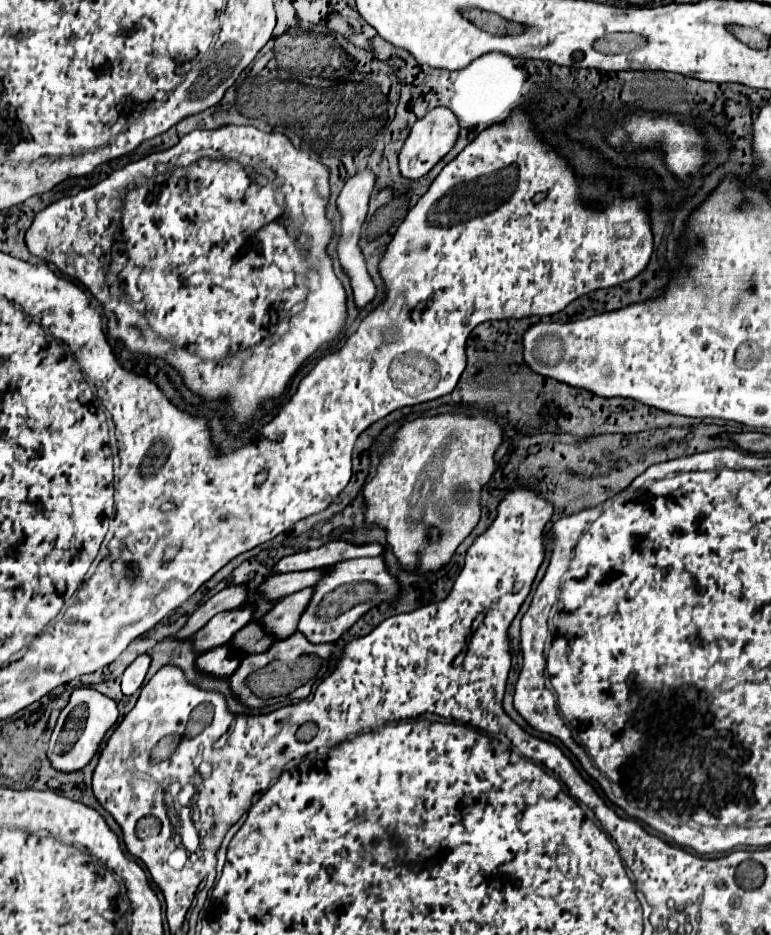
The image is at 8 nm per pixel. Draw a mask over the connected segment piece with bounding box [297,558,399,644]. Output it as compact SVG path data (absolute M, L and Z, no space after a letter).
M355 558L343 560L333 566L327 566L317 584L313 586L313 596L299 618L297 630L311 642L335 642L343 632L347 632L367 610L383 600L395 598L399 584L389 576L381 558Z

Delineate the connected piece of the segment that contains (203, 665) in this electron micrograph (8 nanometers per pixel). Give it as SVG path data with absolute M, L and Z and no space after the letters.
M225 644L221 648L213 648L197 658L197 670L203 674L209 674L213 678L227 678L235 672L239 666L241 656L237 652L231 652L231 648Z

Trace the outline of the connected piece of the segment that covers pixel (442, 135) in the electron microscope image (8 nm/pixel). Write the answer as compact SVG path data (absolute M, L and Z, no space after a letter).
M433 108L431 112L427 112L423 118L419 118L413 126L411 132L399 152L399 172L403 178L407 180L417 180L421 176L425 176L455 144L459 136L459 124L453 112L449 112L449 108Z

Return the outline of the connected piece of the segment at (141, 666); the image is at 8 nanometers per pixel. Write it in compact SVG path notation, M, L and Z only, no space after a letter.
M141 654L139 658L135 658L135 662L125 670L123 674L123 692L137 692L143 684L143 678L149 670L149 664L151 664L151 658L147 654Z

